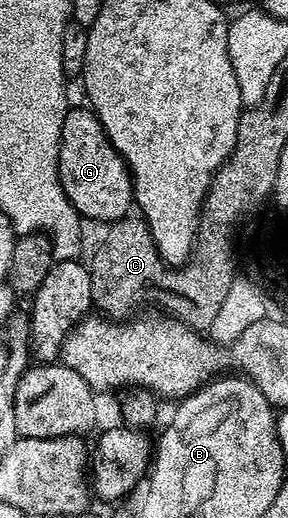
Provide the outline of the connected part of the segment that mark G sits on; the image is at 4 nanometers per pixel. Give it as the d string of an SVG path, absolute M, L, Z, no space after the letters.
M88 107L66 108L59 143L57 177L70 203L82 218L112 223L130 216L134 208L133 175L119 151L109 142L100 119Z

